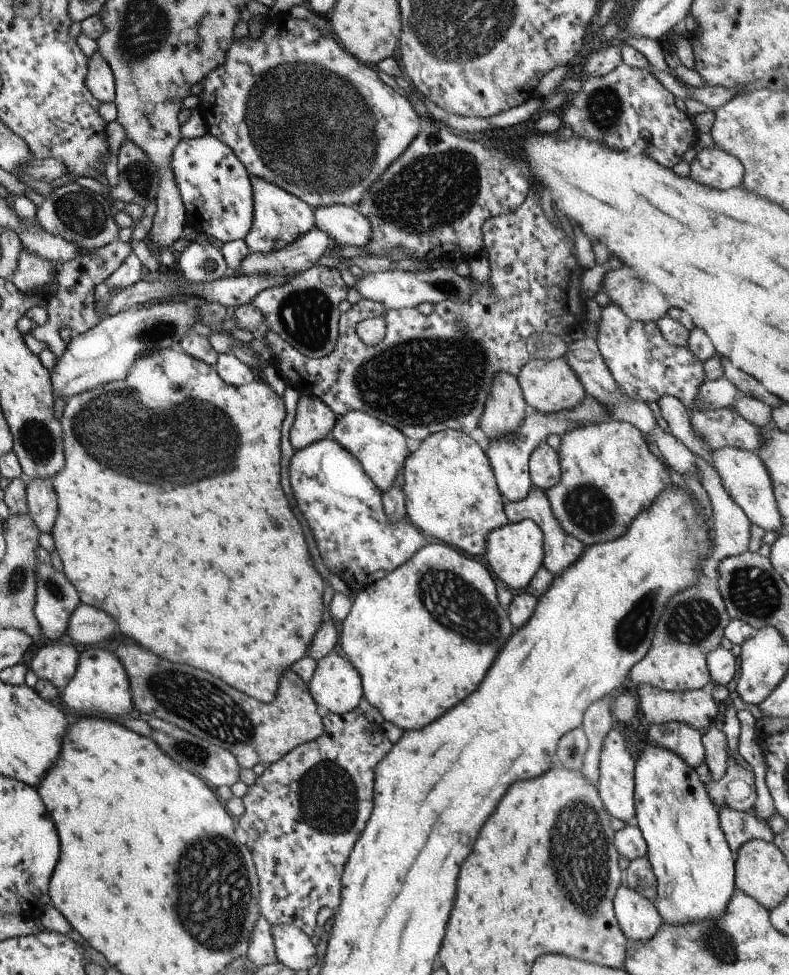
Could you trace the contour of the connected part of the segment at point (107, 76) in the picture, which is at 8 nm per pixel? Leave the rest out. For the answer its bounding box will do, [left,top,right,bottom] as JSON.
[84,51,114,103]

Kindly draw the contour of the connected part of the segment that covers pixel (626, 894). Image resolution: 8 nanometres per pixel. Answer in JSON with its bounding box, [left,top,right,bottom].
[612,881,662,941]

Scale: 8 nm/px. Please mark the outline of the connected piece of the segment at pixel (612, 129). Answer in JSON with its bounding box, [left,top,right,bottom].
[562,64,697,168]

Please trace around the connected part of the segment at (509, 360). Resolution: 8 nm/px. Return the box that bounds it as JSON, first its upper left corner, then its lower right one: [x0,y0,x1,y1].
[264,185,585,440]

